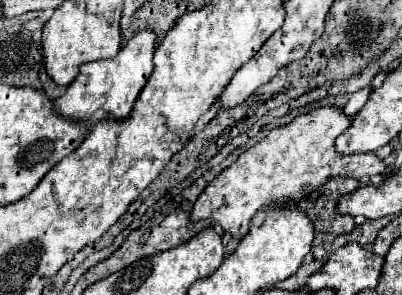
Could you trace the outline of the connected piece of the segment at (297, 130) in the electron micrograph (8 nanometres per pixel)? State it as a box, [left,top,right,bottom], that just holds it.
[190,106,386,240]

